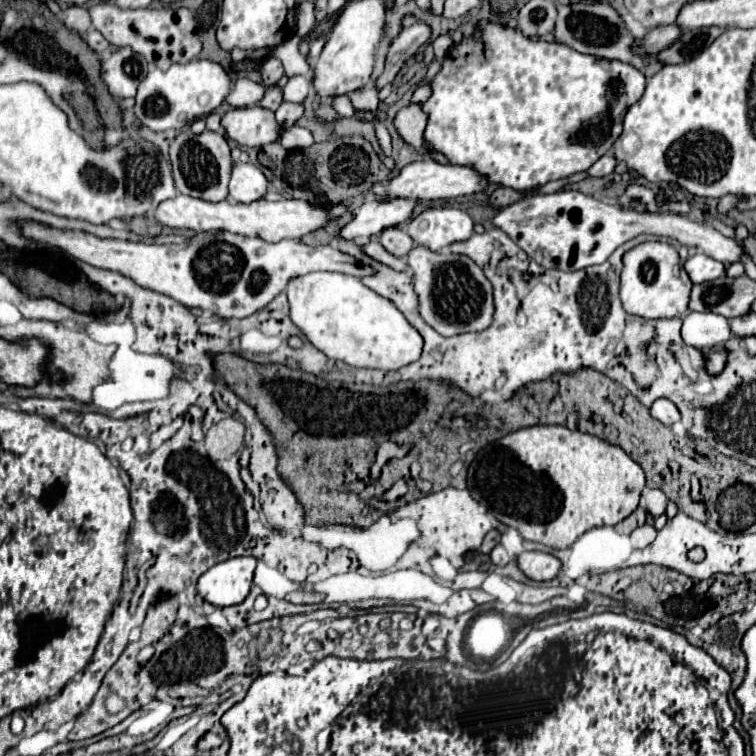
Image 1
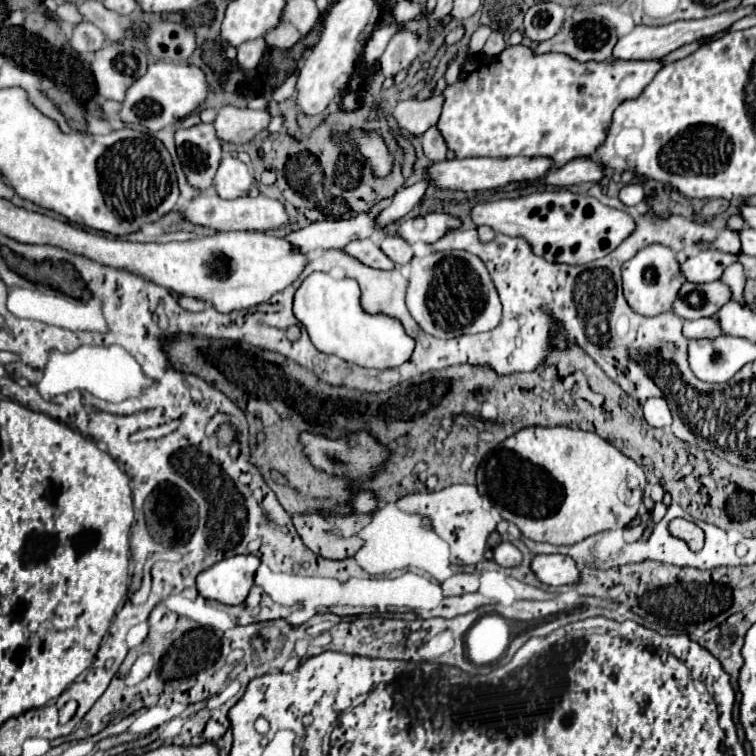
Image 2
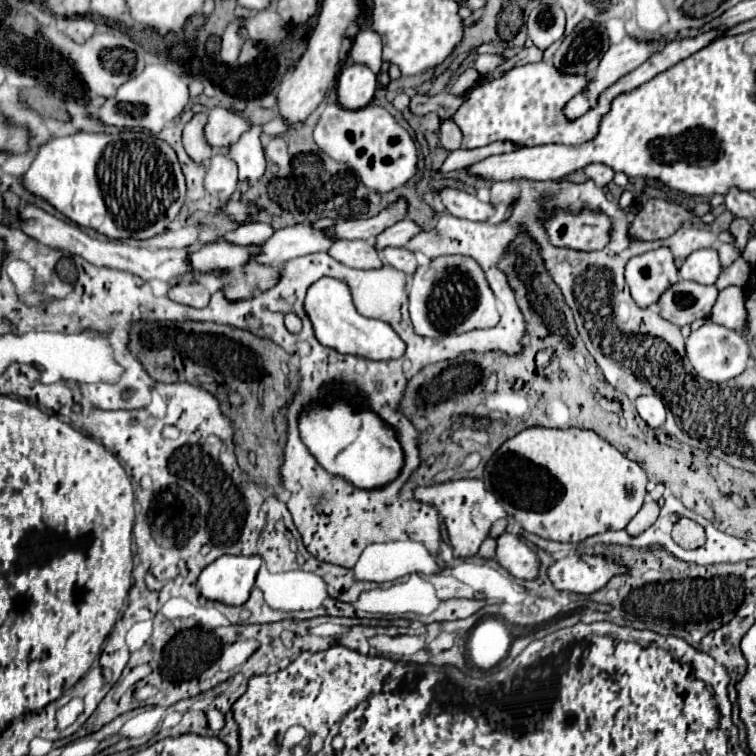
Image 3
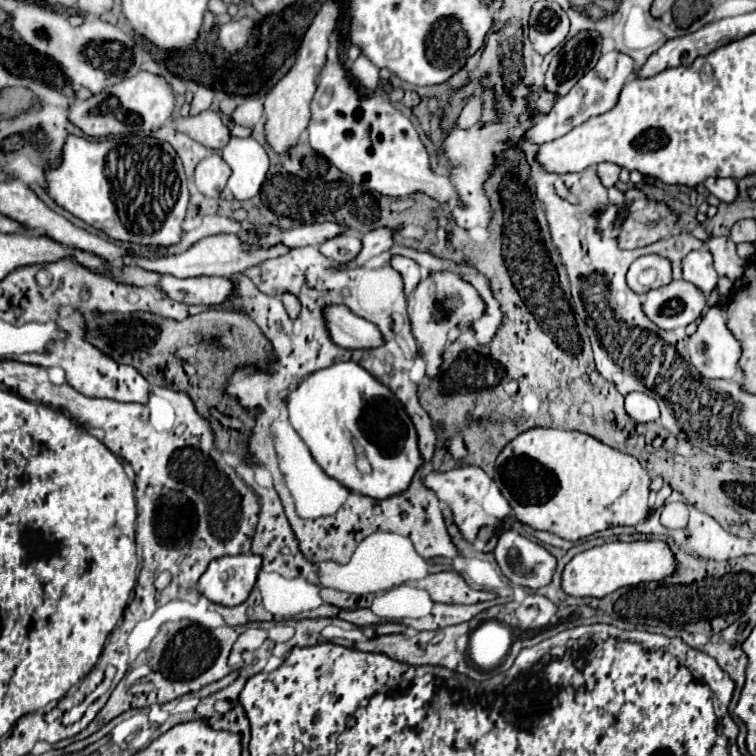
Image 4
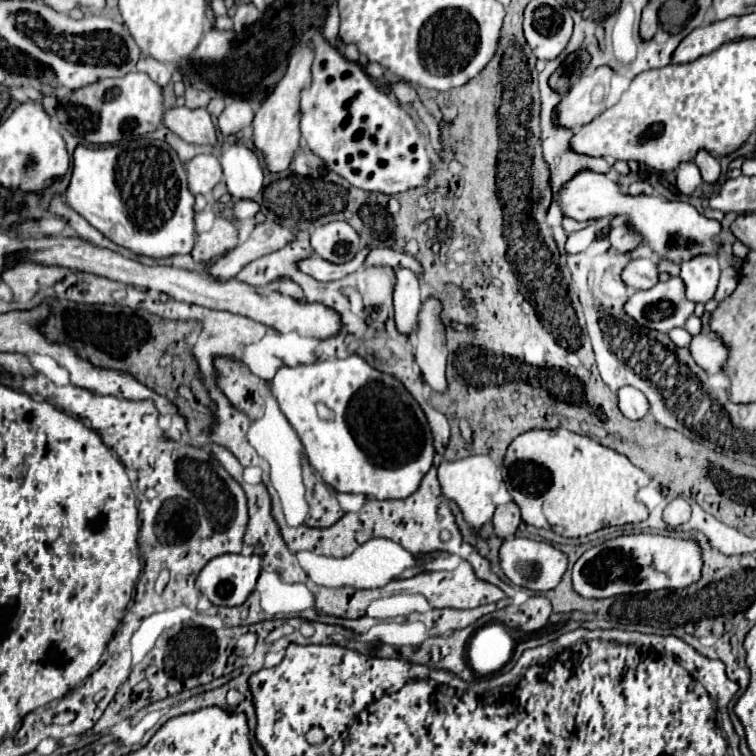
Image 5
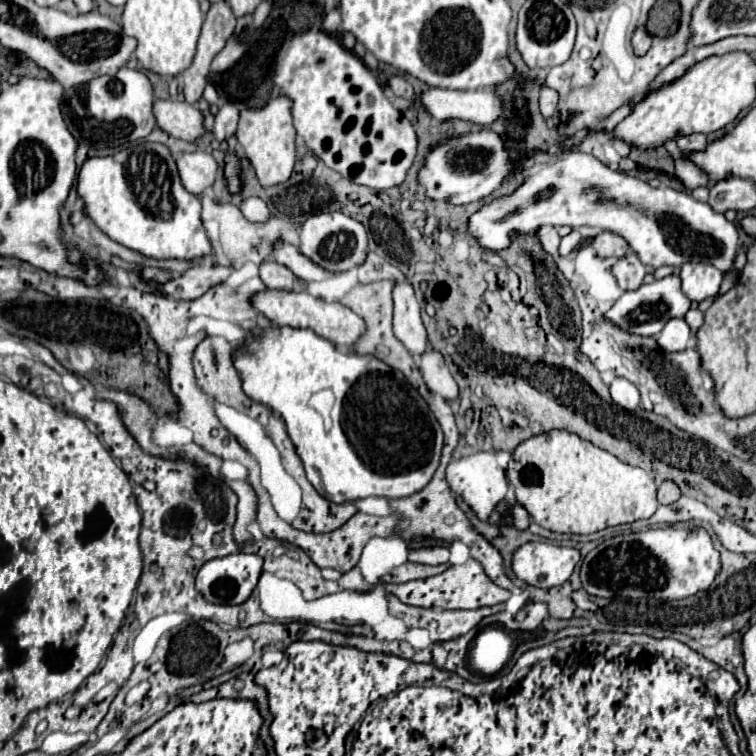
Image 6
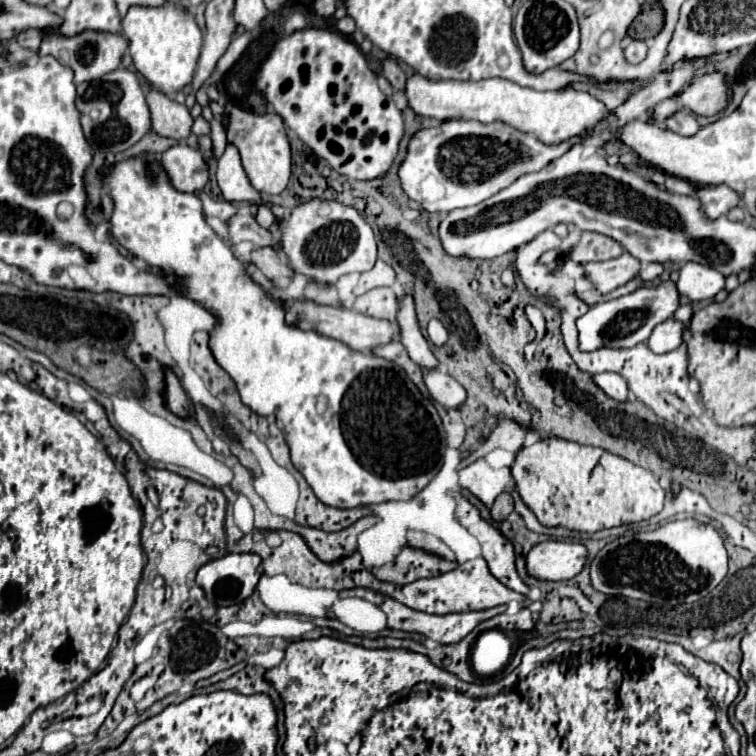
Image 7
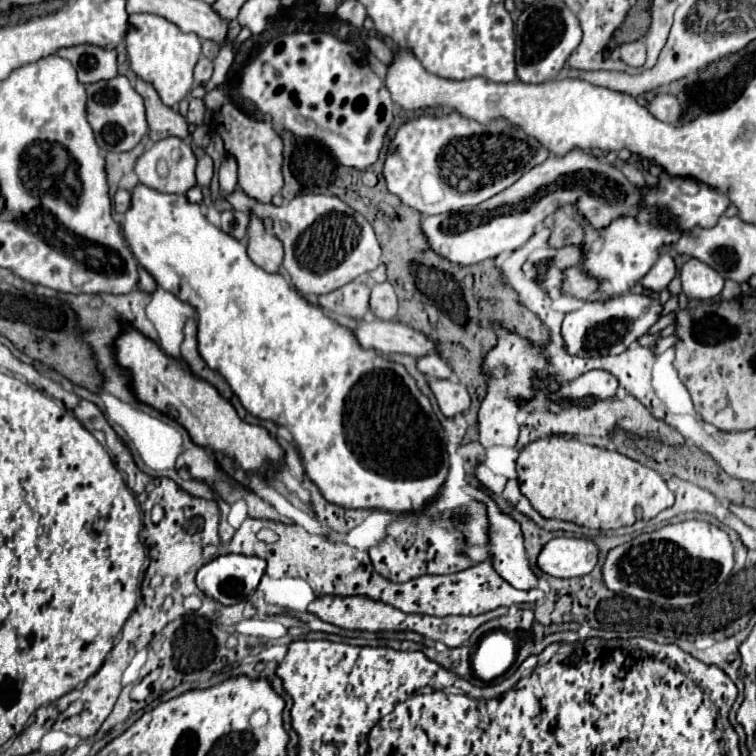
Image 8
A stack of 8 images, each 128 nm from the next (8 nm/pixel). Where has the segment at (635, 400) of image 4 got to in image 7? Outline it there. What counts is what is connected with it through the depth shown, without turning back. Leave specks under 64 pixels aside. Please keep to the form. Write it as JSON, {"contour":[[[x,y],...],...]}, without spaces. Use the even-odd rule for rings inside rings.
{"contour":[[[602,372],[602,374],[594,374],[594,382],[600,390],[604,390],[610,398],[624,402],[628,400],[628,386],[626,380],[620,374],[614,372]]]}

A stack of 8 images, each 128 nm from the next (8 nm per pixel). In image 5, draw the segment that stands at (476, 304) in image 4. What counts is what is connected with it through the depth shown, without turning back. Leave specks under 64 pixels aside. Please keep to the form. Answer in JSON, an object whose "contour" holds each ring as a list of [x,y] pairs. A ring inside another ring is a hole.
{"contour":[[[434,298],[424,300],[418,320],[416,332],[416,362],[422,370],[424,382],[436,390],[446,392],[446,338],[444,338],[444,324],[438,320],[440,302]]]}

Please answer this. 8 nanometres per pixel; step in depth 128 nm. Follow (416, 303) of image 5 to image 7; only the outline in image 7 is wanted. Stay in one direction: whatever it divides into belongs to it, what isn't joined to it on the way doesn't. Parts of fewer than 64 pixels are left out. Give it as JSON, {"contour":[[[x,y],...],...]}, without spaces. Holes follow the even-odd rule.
{"contour":[[[404,296],[398,310],[398,324],[400,324],[400,342],[406,346],[410,358],[426,372],[436,370],[440,366],[438,358],[428,348],[426,338],[420,334],[416,314],[414,314],[414,300],[410,296]]]}

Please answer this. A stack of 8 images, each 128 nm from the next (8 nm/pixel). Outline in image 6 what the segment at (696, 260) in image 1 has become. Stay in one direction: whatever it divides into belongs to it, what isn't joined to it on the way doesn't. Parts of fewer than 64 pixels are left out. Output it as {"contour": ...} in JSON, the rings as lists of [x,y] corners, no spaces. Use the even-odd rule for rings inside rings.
{"contour":[[[688,262],[680,270],[680,278],[682,278],[682,292],[694,302],[702,302],[718,294],[724,274],[712,264]]]}

